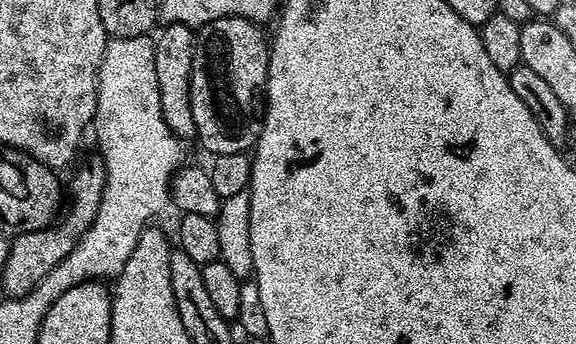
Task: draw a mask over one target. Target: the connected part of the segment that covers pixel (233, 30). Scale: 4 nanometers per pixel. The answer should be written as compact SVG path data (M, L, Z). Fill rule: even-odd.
M225 17L201 26L194 42L194 58L190 72L190 98L192 119L196 119L196 141L210 155L232 155L253 150L262 130L262 118L266 116L266 80L270 62L268 37L262 34L263 26L243 17Z

